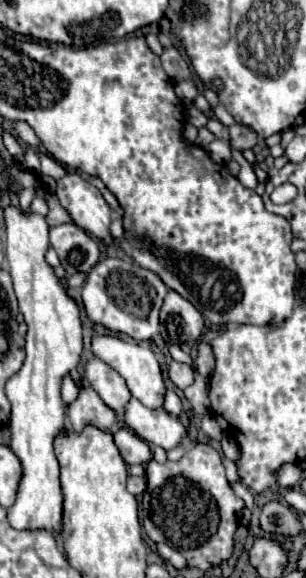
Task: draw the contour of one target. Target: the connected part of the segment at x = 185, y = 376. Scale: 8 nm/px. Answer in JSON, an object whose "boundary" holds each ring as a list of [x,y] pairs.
{"boundary":[[[172,362],[170,364],[170,370],[168,370],[168,376],[170,380],[180,388],[180,390],[186,390],[192,382],[194,382],[194,372],[188,364],[180,364],[180,362]]]}

